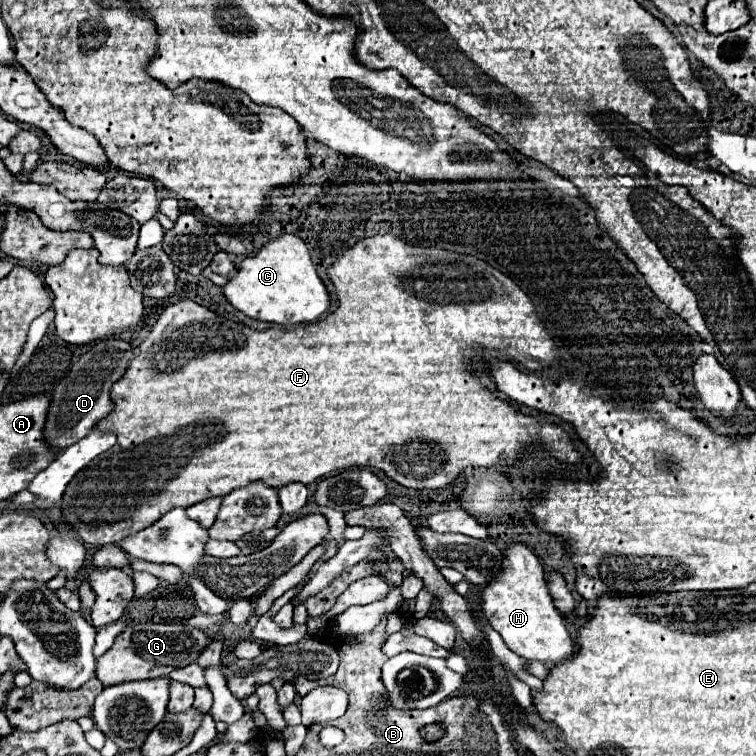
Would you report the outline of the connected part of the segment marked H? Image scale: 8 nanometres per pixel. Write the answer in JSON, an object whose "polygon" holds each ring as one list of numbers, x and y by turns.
{"polygon":[[515,544,505,552,501,572,481,590,479,596,485,620,501,634,515,654,527,660,539,660,549,668,575,656,575,642,547,590,543,566,527,546]]}

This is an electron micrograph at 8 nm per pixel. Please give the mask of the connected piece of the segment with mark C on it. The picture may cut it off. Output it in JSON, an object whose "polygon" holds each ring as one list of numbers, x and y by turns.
{"polygon":[[283,234,265,244,255,256,247,256,237,274,223,286,223,292,249,318,275,324,315,322,331,306,329,290,313,266,307,244,293,234]]}

